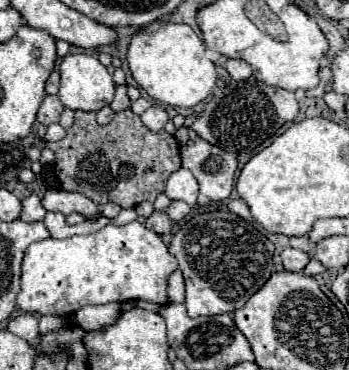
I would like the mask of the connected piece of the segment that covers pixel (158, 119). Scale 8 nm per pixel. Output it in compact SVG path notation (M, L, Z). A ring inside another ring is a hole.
M151 106L149 110L145 110L145 112L141 114L141 122L143 122L151 132L163 130L163 126L167 124L167 120L169 120L169 116L167 116L167 112L165 112L163 106Z

